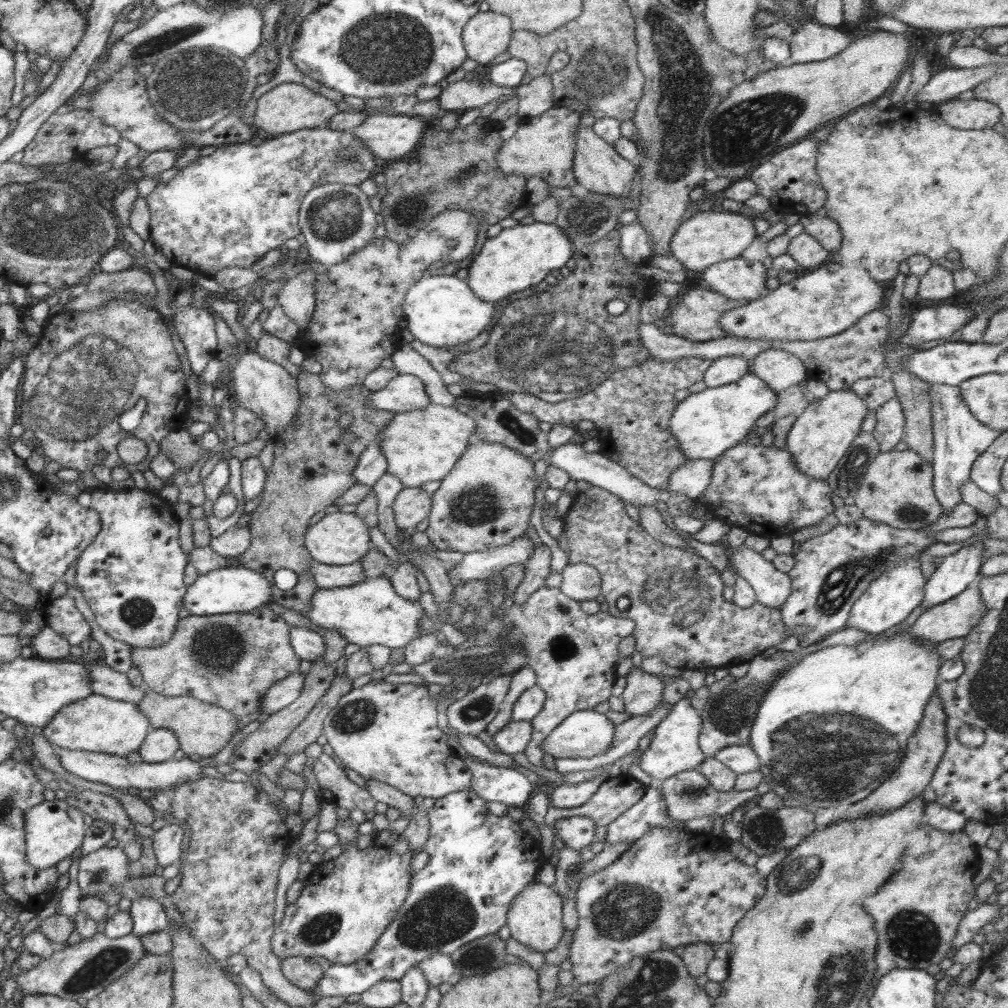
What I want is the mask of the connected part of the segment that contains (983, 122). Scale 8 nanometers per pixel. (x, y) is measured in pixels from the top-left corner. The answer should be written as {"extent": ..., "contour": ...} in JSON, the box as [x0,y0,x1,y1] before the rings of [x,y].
{"extent":[935,97,1001,129],"contour":[[[976,97],[970,100],[956,98],[945,101],[935,111],[946,124],[959,129],[993,128],[1001,119],[998,105]]]}

